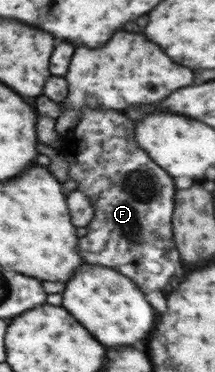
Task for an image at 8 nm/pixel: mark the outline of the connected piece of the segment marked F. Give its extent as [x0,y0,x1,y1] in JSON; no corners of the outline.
[67,109,180,293]

